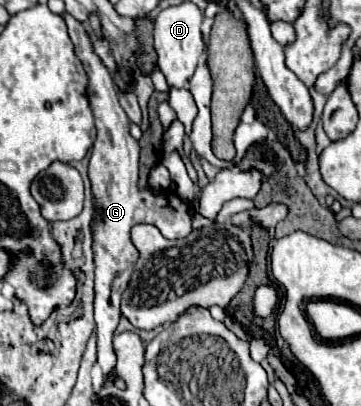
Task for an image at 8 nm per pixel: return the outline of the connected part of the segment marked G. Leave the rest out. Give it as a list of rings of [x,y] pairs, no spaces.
[[[64,16],[70,38],[74,42],[74,50],[78,60],[82,62],[88,74],[88,98],[96,118],[96,142],[90,156],[88,178],[94,194],[94,218],[92,218],[92,250],[94,250],[94,322],[96,322],[96,362],[104,372],[104,380],[108,380],[116,366],[116,354],[112,348],[114,330],[120,320],[120,296],[126,290],[130,276],[134,272],[134,264],[140,258],[140,252],[130,240],[130,228],[134,224],[152,224],[156,226],[164,238],[176,240],[186,238],[192,232],[190,206],[182,202],[178,196],[162,192],[158,196],[152,194],[150,188],[138,188],[138,154],[140,146],[128,132],[128,116],[124,114],[118,94],[112,82],[112,74],[100,62],[100,58],[92,50],[92,42],[88,38],[88,30],[82,22]]]

